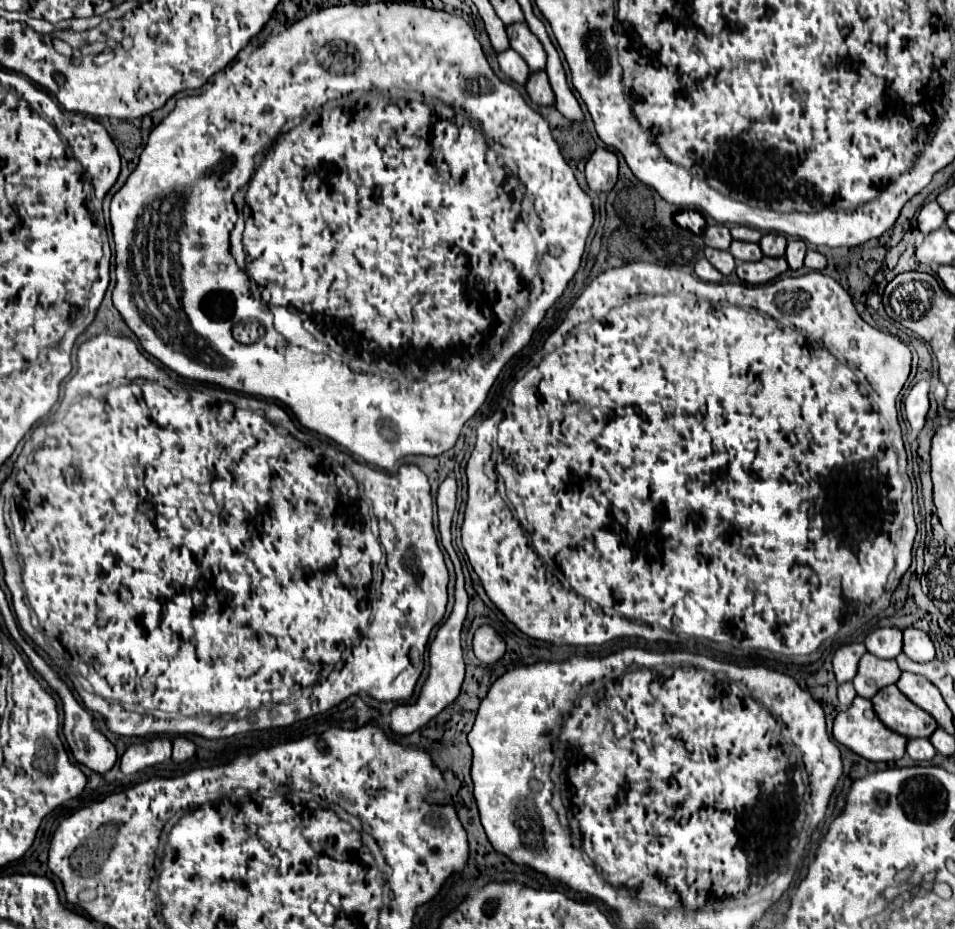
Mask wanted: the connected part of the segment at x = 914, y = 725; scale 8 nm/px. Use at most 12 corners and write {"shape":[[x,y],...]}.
{"shape":[[894,684],[872,698],[878,718],[906,738],[928,738],[936,720]]}

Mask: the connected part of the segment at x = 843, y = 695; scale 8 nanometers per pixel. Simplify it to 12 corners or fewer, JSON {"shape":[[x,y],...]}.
{"shape":[[852,682],[838,686],[838,700],[850,706],[856,692]]}

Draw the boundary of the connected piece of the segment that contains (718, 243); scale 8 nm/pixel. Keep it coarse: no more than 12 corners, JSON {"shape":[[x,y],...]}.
{"shape":[[722,224],[708,226],[706,246],[728,250],[732,242],[730,228]]}

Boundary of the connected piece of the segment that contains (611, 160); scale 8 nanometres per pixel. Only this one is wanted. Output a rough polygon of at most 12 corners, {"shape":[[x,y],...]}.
{"shape":[[596,148],[586,162],[592,192],[610,192],[618,180],[618,158]]}

